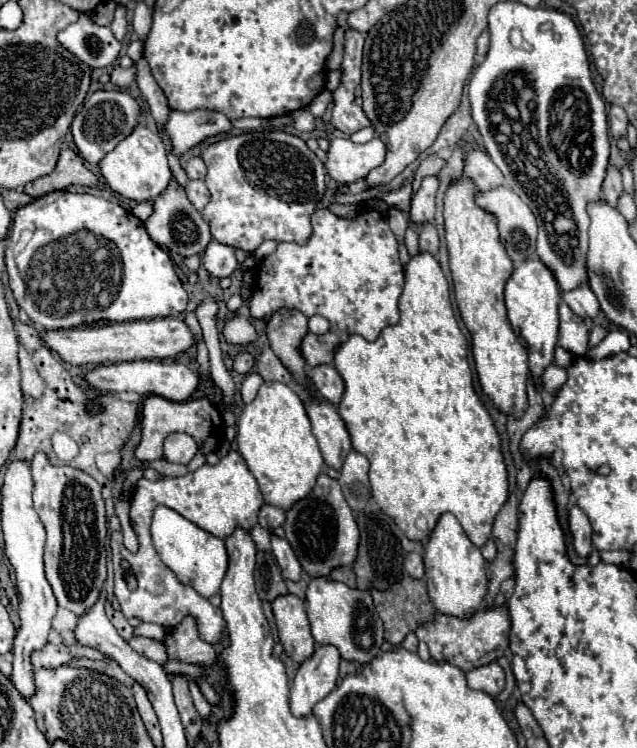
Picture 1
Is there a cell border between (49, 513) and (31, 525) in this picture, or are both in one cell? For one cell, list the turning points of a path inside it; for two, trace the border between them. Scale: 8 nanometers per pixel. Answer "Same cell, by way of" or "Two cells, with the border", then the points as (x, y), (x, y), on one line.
Two cells, with the border (29, 462), (32, 479), (34, 480), (34, 509), (38, 512), (47, 535), (43, 556), (46, 579), (50, 582), (57, 601)

